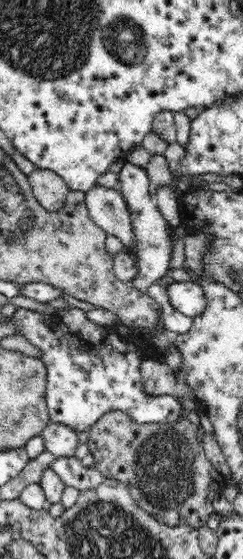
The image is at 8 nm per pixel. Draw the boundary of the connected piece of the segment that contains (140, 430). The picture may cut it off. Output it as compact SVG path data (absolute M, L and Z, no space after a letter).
M105 411L88 430L88 445L94 457L93 466L105 478L113 478L127 486L138 506L167 526L189 525L194 529L207 526L209 515L214 513L213 500L221 496L227 485L223 477L207 460L195 434L196 424L187 418L173 422L139 423L124 411Z

